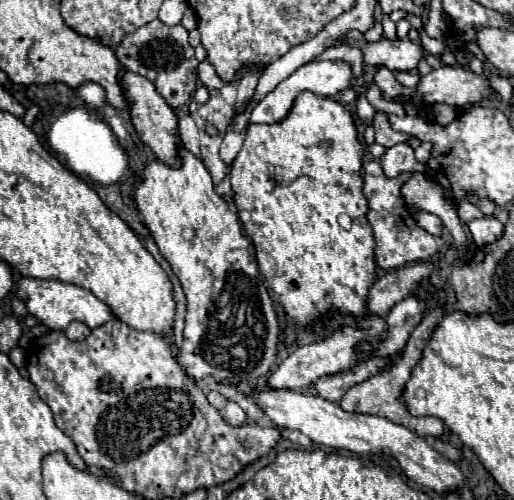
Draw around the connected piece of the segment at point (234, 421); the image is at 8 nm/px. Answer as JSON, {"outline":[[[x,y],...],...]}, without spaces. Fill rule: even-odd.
{"outline":[[[227,402],[225,408],[219,410],[219,414],[221,414],[223,420],[225,420],[227,424],[231,424],[231,426],[241,426],[241,424],[247,422],[245,412],[243,412],[235,402]]]}

